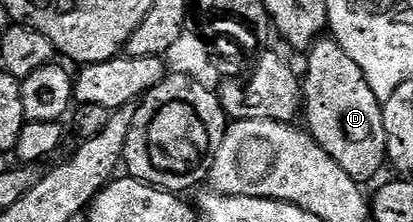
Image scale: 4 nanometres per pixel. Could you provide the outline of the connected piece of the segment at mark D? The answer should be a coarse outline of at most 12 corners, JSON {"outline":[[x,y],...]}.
{"outline":[[335,38],[307,49],[307,131],[365,182],[388,160],[382,101]]}

